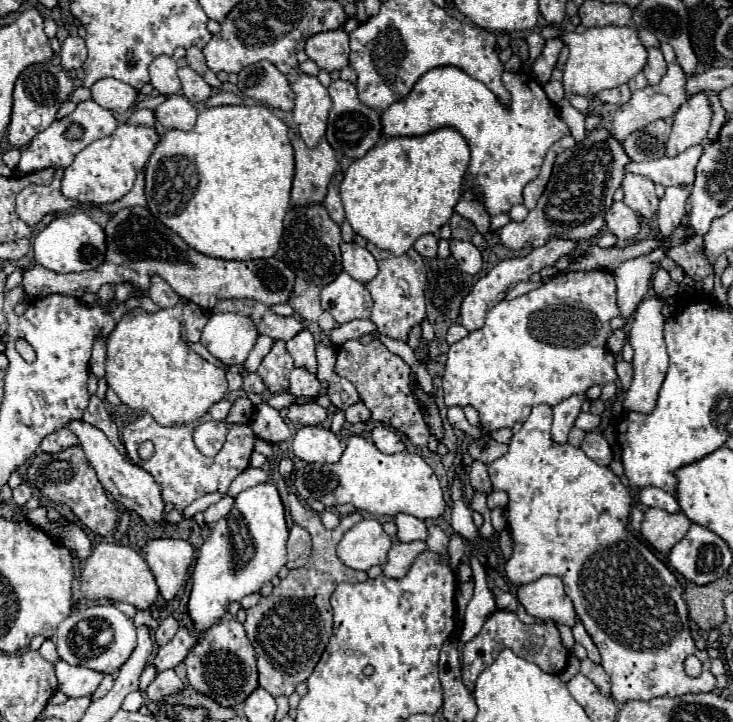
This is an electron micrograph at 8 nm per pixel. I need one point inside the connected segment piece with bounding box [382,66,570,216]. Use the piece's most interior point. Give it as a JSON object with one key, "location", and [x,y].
{"location":[507,145]}

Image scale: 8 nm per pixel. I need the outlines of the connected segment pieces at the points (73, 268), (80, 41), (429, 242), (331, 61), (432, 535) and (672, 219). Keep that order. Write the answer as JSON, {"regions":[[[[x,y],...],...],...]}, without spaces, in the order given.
{"regions":[[[[74,212],[68,216],[58,216],[50,222],[32,242],[36,264],[52,270],[52,272],[82,272],[98,268],[104,262],[106,242],[104,228],[98,226],[88,214]]],[[[68,36],[64,40],[64,44],[62,44],[60,58],[62,58],[64,70],[80,68],[84,64],[84,60],[86,60],[86,44],[84,44],[84,38],[80,38],[80,36]]],[[[424,234],[414,244],[416,252],[420,252],[424,258],[436,258],[438,252],[438,238],[434,234]]],[[[328,30],[312,36],[306,42],[306,54],[310,60],[314,60],[322,70],[342,70],[348,66],[348,34],[344,30]]],[[[430,526],[428,528],[428,540],[426,540],[426,546],[436,552],[436,554],[446,554],[448,552],[448,536],[444,534],[442,528],[438,526]]],[[[688,186],[666,188],[666,194],[660,200],[660,208],[658,208],[658,226],[662,236],[670,236],[672,230],[682,224],[682,218],[686,216],[688,196],[690,196]]]]}

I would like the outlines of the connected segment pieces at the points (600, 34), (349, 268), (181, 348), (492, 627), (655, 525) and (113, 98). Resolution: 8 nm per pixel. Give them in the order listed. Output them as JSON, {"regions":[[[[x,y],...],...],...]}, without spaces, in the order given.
{"regions":[[[[604,26],[604,28],[588,28],[584,34],[564,32],[562,40],[570,48],[570,56],[564,66],[564,90],[566,96],[580,94],[592,98],[596,92],[606,88],[616,88],[626,84],[646,66],[648,52],[638,38],[636,26]]],[[[342,242],[340,248],[342,248],[342,266],[354,280],[366,284],[378,274],[376,258],[366,248],[358,246],[356,242],[350,244]]],[[[180,298],[176,308],[166,308],[158,312],[144,312],[142,308],[134,308],[122,316],[122,320],[116,324],[112,334],[108,336],[108,354],[106,354],[106,382],[116,392],[116,396],[122,400],[122,404],[144,410],[154,416],[158,424],[164,426],[176,426],[176,424],[188,424],[204,416],[212,404],[220,402],[228,390],[226,370],[218,368],[216,364],[210,364],[202,356],[198,356],[194,350],[186,348],[186,342],[182,340],[183,308],[187,300]]],[[[496,610],[494,614],[488,616],[480,634],[476,638],[472,638],[470,642],[466,642],[464,650],[462,650],[462,678],[470,692],[474,690],[480,672],[484,672],[484,668],[488,668],[488,664],[492,664],[492,660],[496,660],[496,656],[504,648],[510,648],[512,652],[516,652],[516,656],[520,656],[528,662],[534,662],[548,674],[560,674],[566,668],[568,656],[570,656],[570,652],[564,648],[564,644],[560,640],[560,630],[558,630],[556,622],[546,620],[542,624],[524,624],[518,620],[518,616],[514,612]]],[[[648,508],[644,512],[640,534],[662,554],[668,554],[672,546],[682,540],[690,528],[690,520],[686,514],[668,514],[658,508]]],[[[102,78],[90,88],[92,100],[100,106],[124,114],[136,102],[136,90],[116,78]]]]}

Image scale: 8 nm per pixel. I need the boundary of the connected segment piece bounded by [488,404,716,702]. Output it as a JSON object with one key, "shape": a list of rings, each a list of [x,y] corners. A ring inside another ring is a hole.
{"shape":[[[540,404],[532,408],[528,420],[512,436],[508,454],[488,466],[494,490],[504,490],[510,496],[506,518],[514,546],[512,556],[506,562],[506,576],[518,586],[536,581],[546,574],[562,576],[564,588],[574,602],[586,632],[592,636],[602,654],[602,666],[610,676],[612,698],[616,702],[712,692],[716,688],[716,678],[710,672],[708,652],[698,650],[690,636],[688,608],[682,598],[680,582],[644,542],[636,540],[626,530],[632,504],[628,488],[610,468],[596,464],[580,448],[552,442],[550,428],[552,406]],[[690,654],[696,654],[704,664],[698,678],[690,678],[684,672],[684,660]]]}

